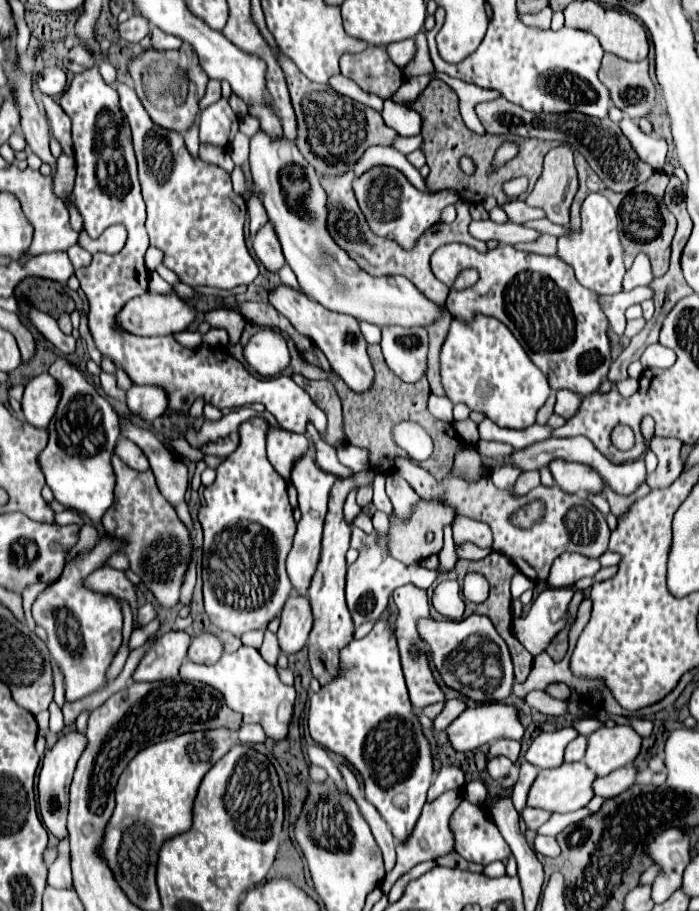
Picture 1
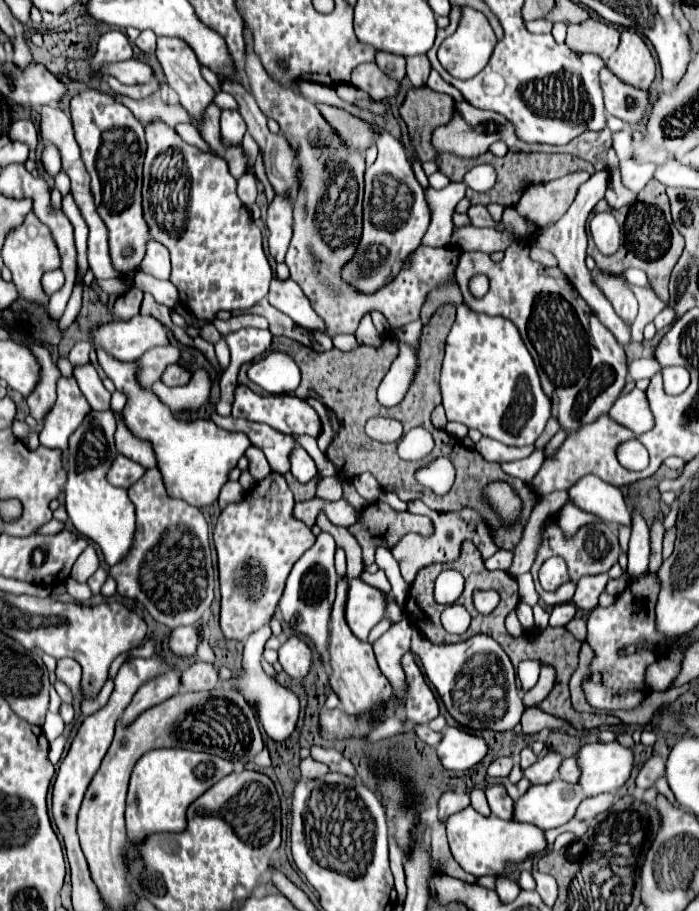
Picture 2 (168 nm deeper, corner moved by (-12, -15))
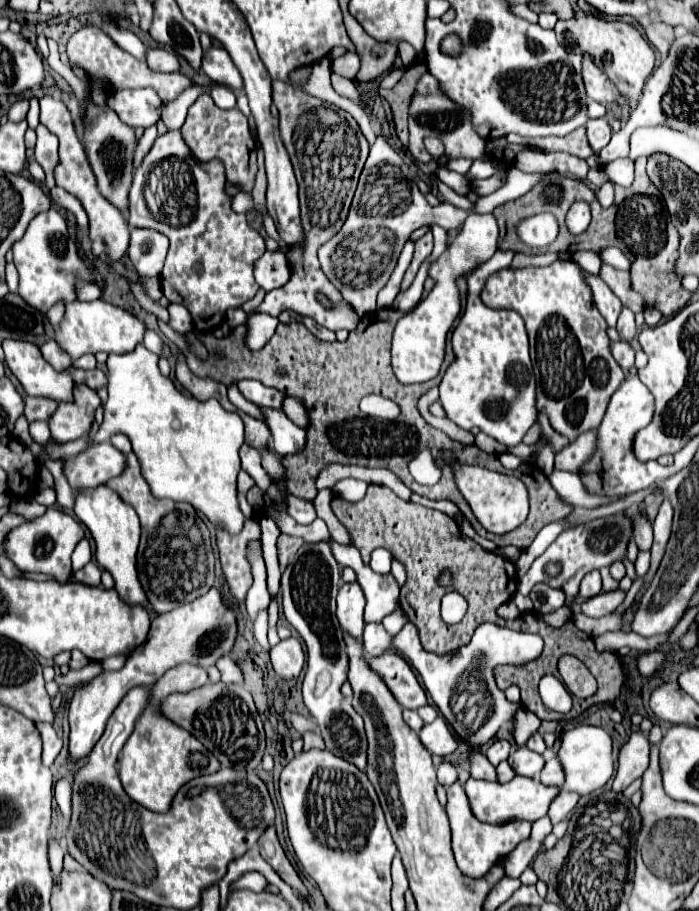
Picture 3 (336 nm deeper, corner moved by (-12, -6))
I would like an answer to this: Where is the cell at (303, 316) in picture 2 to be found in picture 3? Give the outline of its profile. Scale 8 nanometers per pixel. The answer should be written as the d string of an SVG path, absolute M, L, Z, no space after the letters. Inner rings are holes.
M264 251L254 263L254 279L264 291L282 287L290 279L290 269L282 251Z

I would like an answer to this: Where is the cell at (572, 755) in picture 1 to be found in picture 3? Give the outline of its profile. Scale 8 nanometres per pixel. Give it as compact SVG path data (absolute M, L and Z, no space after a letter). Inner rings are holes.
M548 759L544 769L536 775L536 779L548 787L562 787L564 783L564 771L560 771L560 763L558 759Z

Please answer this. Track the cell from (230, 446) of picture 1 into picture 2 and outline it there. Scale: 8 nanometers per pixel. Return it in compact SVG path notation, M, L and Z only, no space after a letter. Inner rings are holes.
M250 446L246 450L246 458L248 458L248 470L254 478L260 480L262 476L266 476L270 472L270 464L268 464L264 452L258 446Z

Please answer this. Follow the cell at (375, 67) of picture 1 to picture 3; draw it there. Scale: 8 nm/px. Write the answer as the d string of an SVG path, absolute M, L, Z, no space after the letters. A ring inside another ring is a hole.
M344 53L342 57L332 59L332 73L354 79L356 71L360 69L360 59L356 53Z

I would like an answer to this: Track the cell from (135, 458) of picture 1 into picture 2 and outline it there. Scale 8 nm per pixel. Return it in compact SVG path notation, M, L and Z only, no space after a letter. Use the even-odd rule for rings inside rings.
M120 454L120 456L114 460L114 464L112 464L110 472L108 472L108 480L110 480L110 484L114 484L114 486L128 488L128 486L134 484L136 480L140 480L140 478L144 476L144 472L146 472L144 466L140 466L138 462L134 462L134 460L130 460L130 458L126 458L126 456Z

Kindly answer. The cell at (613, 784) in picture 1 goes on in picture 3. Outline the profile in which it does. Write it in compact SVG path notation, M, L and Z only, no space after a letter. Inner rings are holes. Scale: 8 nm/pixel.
M560 791L554 799L552 799L552 803L550 803L550 809L548 809L548 817L550 817L550 821L552 821L552 825L556 825L556 823L560 823L572 809L574 809L574 805L578 803L578 795L574 795L574 793L568 793L568 791Z

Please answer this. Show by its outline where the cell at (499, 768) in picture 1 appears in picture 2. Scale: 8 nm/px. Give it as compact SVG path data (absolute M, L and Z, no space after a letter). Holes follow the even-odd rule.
M498 758L498 760L494 760L490 764L488 776L492 776L492 778L508 778L510 772L512 772L512 766L514 766L512 758Z

